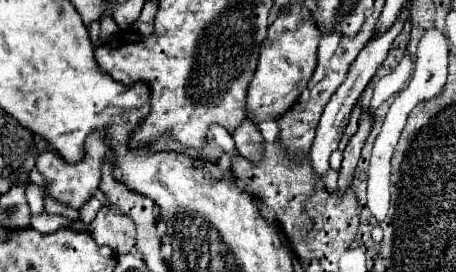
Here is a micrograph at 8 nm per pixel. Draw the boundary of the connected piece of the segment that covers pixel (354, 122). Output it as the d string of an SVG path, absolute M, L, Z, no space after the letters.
M356 105L351 113L351 119L349 119L349 125L347 125L347 129L345 129L345 135L343 135L343 139L341 139L341 143L339 143L339 151L343 151L345 149L345 145L347 145L347 141L349 141L349 137L355 133L358 129L358 123L361 117L361 107Z

